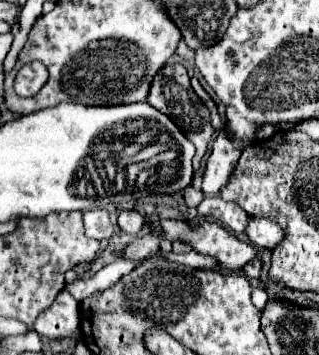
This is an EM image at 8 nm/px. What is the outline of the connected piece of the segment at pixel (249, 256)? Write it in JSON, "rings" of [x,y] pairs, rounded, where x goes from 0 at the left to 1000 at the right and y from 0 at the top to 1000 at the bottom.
{"rings":[[[495,620],[514,665],[545,682],[571,676],[596,687],[614,710],[652,715],[683,727],[690,749],[702,749],[721,766],[752,766],[777,738],[790,738],[809,710],[790,699],[790,687],[740,670],[727,654],[715,654],[702,637],[677,625],[643,623],[639,631],[602,642],[589,625],[571,620]]]}

